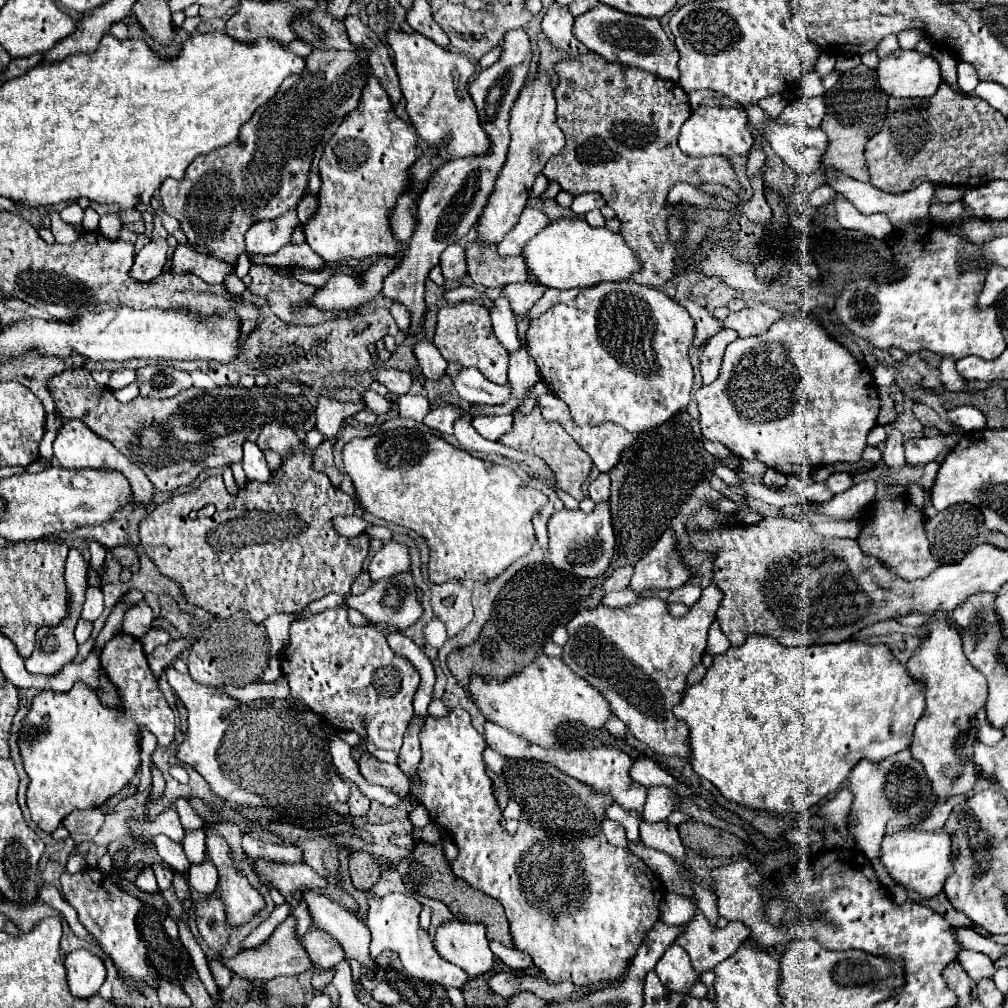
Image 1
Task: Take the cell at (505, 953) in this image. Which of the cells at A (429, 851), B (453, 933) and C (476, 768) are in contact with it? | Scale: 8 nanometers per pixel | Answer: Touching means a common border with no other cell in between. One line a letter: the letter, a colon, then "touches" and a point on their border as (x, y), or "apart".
A: touches (501, 943)
B: touches (491, 950)
C: touches (524, 953)

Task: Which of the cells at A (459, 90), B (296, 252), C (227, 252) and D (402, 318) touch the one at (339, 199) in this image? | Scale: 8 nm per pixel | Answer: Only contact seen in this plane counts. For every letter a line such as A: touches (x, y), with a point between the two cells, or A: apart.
A: touches (418, 135)
B: touches (316, 252)
C: touches (359, 101)
D: apart

